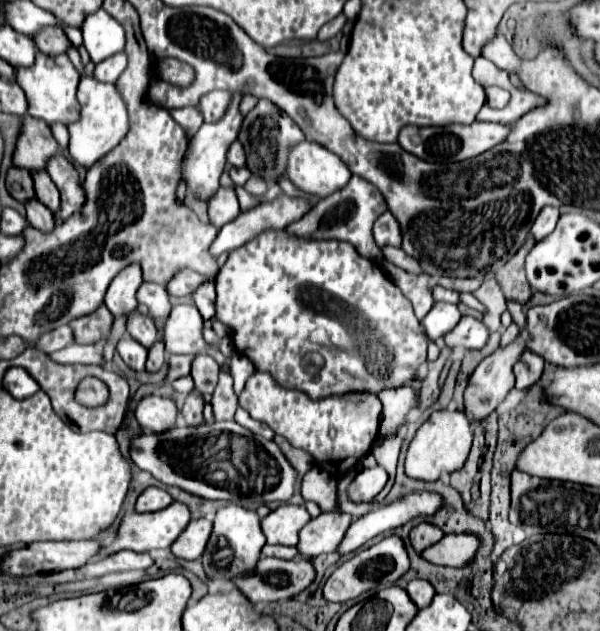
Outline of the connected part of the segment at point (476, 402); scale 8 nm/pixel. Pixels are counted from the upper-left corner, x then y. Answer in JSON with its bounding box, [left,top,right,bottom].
[464,335,528,421]

